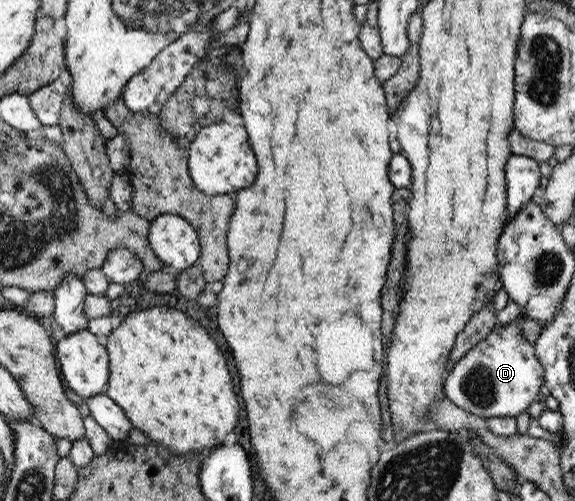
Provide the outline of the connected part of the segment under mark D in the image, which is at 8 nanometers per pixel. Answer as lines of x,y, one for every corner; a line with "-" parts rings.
521,318
510,324
499,324
493,327
491,334
481,343
477,343
445,376
444,392
446,398
466,412
481,418
518,417
529,408
529,404
537,398
541,382
543,382
543,364
533,350
533,345
523,336

